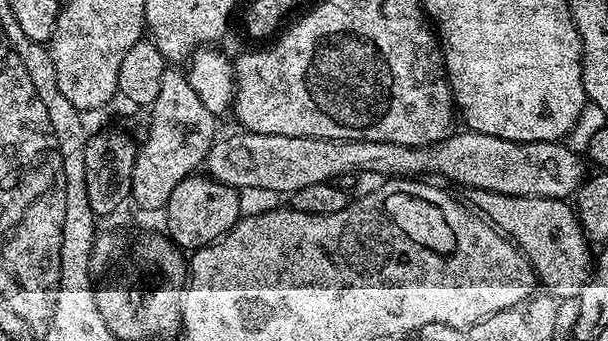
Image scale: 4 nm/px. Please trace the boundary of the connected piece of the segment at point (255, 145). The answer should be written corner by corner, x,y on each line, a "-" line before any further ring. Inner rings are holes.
238,131
235,137
226,137
215,140
204,162
204,169
209,176
214,180
224,183
225,185
232,185
239,191
245,189
271,189
274,193
283,193
289,195
295,192
300,187
306,187
308,183
324,183
335,179
341,172
359,173
379,173
379,178
390,179
396,177
409,177
411,179
421,178
423,175
430,175
426,173
435,173
438,177
447,177
450,181
459,181
462,185
467,185
467,190
473,191
476,189
483,189
484,191
496,191
504,195
512,195
513,197
556,197
559,199
566,199
577,194
580,186
585,182
586,174
584,175
583,156
574,153
570,149
569,144
563,143
561,140
555,139
552,141
509,141
508,139
500,139
496,135
484,135
483,133
476,133
473,131
459,131
451,132
450,136
438,141
435,145
401,145
400,143
380,143
379,141
329,141
323,137
285,137
284,135
260,135
259,133
248,133
245,131

